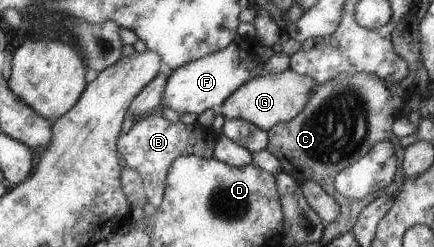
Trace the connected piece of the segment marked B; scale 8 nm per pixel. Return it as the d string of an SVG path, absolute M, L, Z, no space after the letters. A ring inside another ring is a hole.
M156 111L136 119L131 130L127 134L121 134L119 148L125 166L139 172L147 201L153 204L153 207L159 208L167 191L168 172L175 161L182 155L194 155L203 159L213 158L215 138L217 136L211 128L203 130L203 126L198 124L185 125L180 121L169 122L164 115Z

